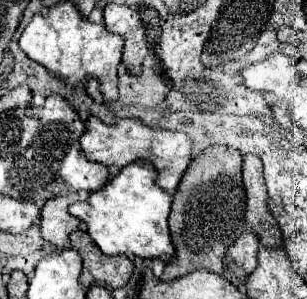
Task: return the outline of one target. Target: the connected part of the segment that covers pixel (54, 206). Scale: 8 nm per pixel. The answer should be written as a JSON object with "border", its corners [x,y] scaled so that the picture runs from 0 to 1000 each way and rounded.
{"border":[[[251,649],[166,662],[134,696],[134,736],[127,736],[134,789],[153,809],[179,816],[192,836],[212,829],[225,783],[257,756],[257,736],[218,709],[218,696],[238,676],[251,676]]]}

